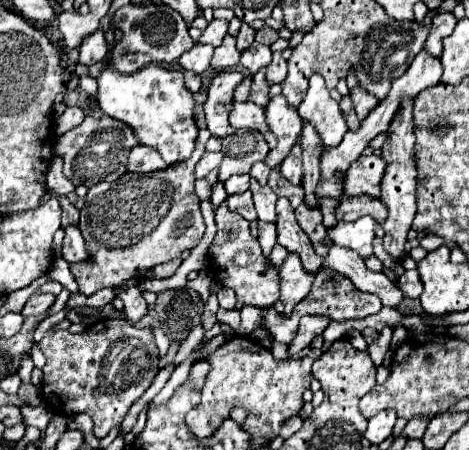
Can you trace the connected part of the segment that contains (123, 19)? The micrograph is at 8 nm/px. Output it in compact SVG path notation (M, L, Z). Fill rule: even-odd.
M130 3L126 7L118 9L114 13L114 17L110 17L110 15L102 17L100 27L104 27L104 31L106 31L110 27L112 19L114 19L114 27L120 27L124 33L122 41L118 41L110 53L112 65L120 73L134 73L134 71L138 71L150 63L174 63L180 59L180 55L184 51L194 47L194 41L188 35L186 21L172 7L166 7L166 5L162 5L162 7L158 7L158 5L136 7Z

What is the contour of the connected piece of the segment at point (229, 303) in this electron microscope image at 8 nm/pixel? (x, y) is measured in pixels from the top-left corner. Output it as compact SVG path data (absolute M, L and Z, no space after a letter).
M221 288L217 294L220 307L234 309L237 303L235 292L230 288Z

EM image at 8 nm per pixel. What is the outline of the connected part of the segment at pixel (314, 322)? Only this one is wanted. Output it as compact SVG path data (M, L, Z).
M306 315L306 317L302 317L300 325L298 325L298 333L296 333L294 341L288 345L288 355L296 355L304 347L308 347L312 343L312 339L326 329L328 323L330 323L328 317L318 317L318 315Z

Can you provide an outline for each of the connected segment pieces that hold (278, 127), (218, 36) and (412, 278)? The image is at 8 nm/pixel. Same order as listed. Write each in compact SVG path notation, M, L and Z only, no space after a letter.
M276 95L266 105L266 123L270 131L278 137L278 145L266 155L266 163L270 167L276 167L296 143L296 137L302 131L302 117L298 115L296 107L288 105L284 95Z
M214 19L212 23L208 23L208 27L204 29L204 33L202 33L202 37L200 37L198 43L202 43L202 45L210 43L212 47L218 47L218 45L222 43L226 31L228 31L228 21L224 21L224 19Z
M416 269L412 271L406 271L400 279L398 279L398 287L400 291L406 295L406 297L420 297L422 293L422 281L420 281L420 275Z

